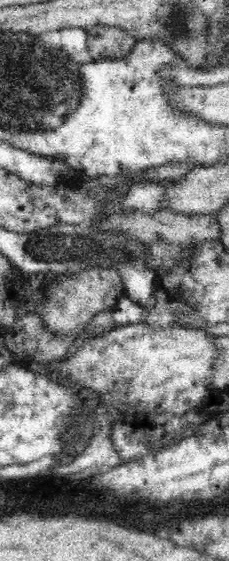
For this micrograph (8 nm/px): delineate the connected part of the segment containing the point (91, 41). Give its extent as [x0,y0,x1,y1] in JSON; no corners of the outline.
[87,25,137,63]

